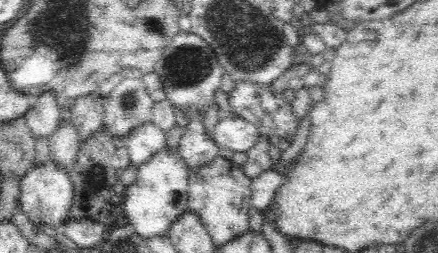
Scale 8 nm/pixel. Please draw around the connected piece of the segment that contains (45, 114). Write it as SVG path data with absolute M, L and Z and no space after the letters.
M53 90L42 92L34 104L25 112L27 125L33 133L34 140L49 137L60 124L61 106Z

